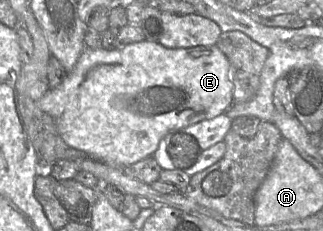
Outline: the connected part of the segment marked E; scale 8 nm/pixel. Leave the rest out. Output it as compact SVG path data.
M145 39L122 49L85 48L62 83L50 88L37 106L54 119L67 145L86 152L96 161L124 167L152 156L168 132L226 113L234 103L233 90L229 61L217 45L166 48Z

